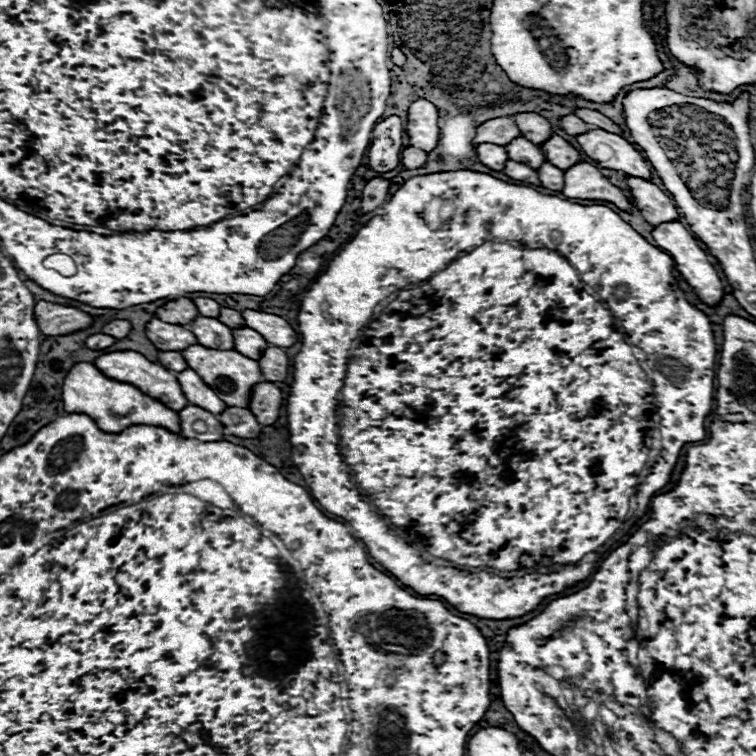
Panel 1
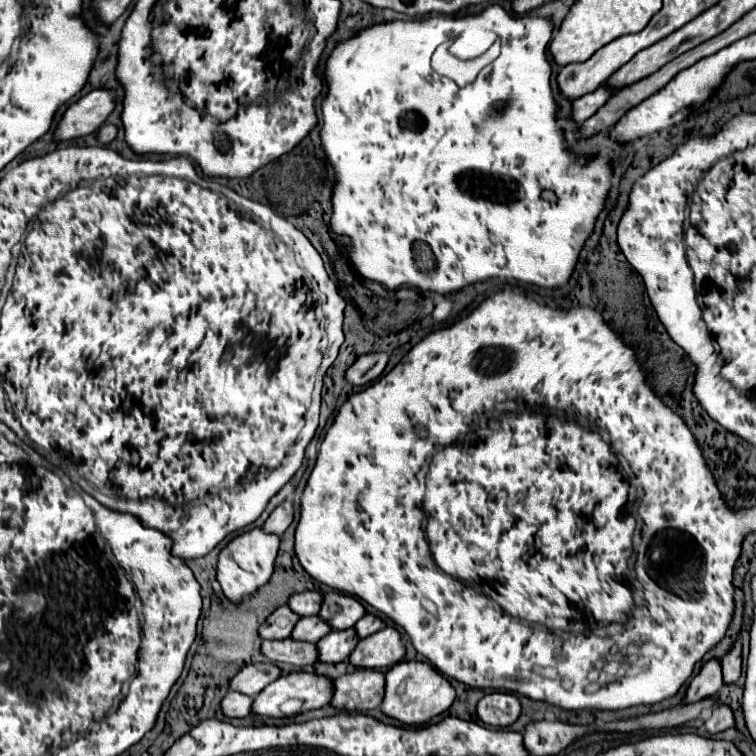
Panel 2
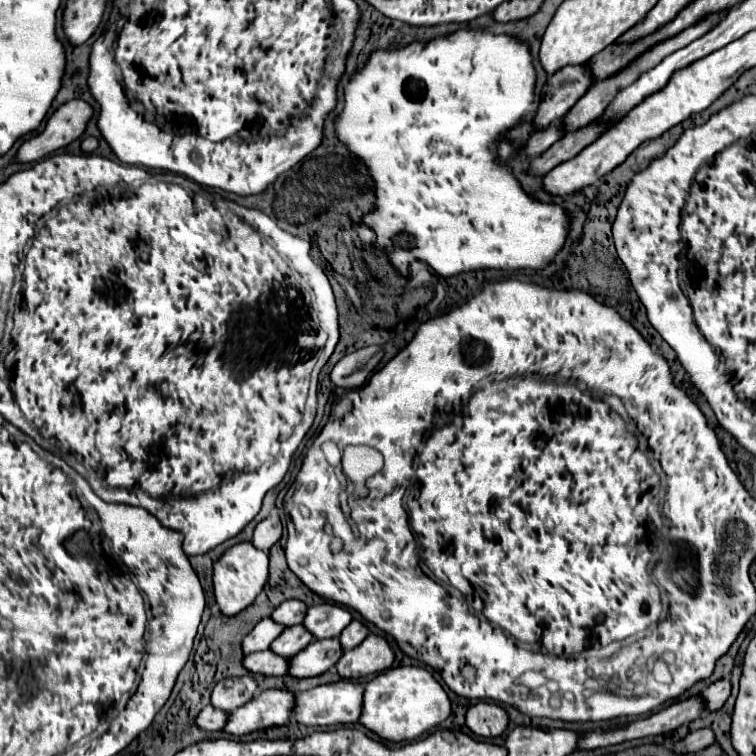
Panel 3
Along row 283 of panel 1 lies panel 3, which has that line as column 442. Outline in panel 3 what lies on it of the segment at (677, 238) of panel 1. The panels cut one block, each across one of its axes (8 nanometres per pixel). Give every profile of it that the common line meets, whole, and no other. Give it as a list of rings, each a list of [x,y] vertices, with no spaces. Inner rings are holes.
[[[396,666],[366,684],[360,722],[384,742],[414,740],[450,716],[450,698],[440,682],[422,666]]]

